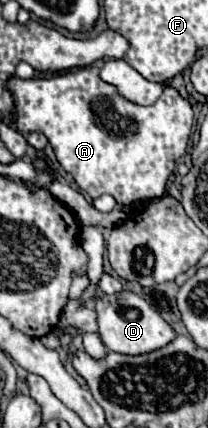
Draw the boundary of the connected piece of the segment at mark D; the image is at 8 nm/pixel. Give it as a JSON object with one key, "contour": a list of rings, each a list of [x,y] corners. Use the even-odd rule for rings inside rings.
{"contour":[[[121,290],[119,294],[101,294],[95,298],[95,312],[99,324],[99,338],[105,348],[119,354],[147,354],[163,348],[175,338],[173,328],[147,304],[141,296]]]}

